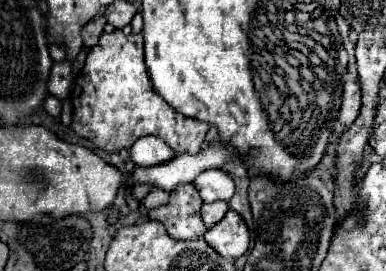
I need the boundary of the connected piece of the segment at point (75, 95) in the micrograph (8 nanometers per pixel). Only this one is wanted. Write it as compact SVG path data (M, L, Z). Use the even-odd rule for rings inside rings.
M114 30L112 34L104 32L88 52L86 64L72 88L72 106L74 132L110 154L130 148L138 138L148 134L160 136L176 154L198 154L208 132L204 122L182 116L154 92L144 66L142 36L124 36L122 30Z

